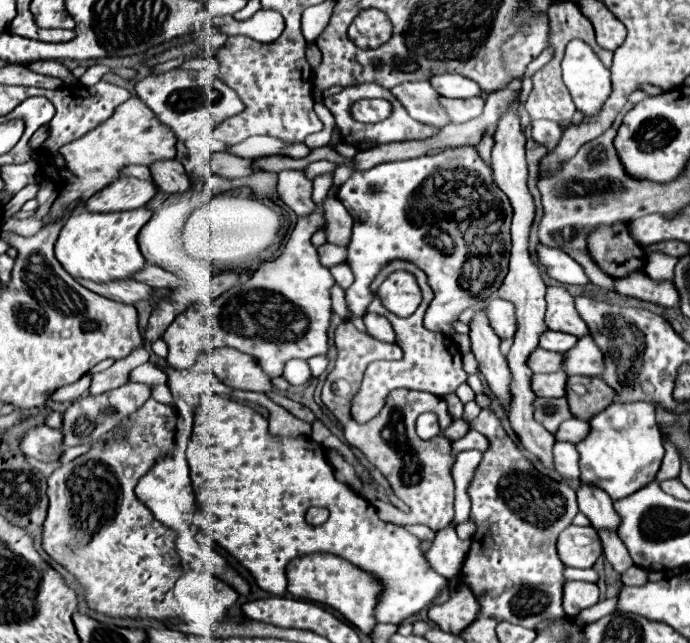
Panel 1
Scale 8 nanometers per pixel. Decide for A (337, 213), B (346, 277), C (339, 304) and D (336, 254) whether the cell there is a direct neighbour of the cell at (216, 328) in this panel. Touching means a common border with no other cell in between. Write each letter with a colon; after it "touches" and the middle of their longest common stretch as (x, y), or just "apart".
A: touches (322, 213)
B: touches (332, 275)
C: touches (330, 298)
D: touches (320, 261)

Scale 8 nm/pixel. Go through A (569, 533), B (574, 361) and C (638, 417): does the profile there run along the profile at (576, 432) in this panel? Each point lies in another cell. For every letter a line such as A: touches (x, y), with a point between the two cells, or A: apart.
A: apart
B: apart
C: touches (587, 432)

